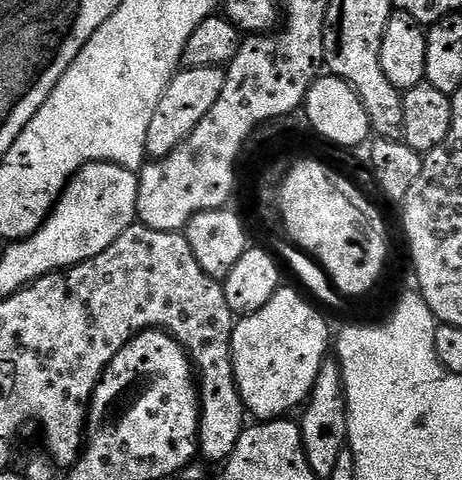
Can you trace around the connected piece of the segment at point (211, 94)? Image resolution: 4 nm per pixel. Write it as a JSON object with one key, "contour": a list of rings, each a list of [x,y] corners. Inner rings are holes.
{"contour":[[[182,68],[176,77],[171,79],[159,107],[155,107],[155,116],[151,119],[151,128],[147,131],[146,154],[150,158],[160,159],[171,154],[184,143],[195,131],[195,127],[215,107],[215,99],[223,95],[225,86],[225,69],[186,69]]]}

